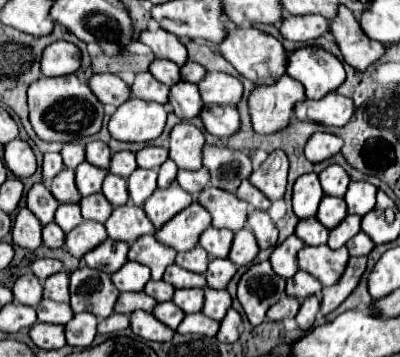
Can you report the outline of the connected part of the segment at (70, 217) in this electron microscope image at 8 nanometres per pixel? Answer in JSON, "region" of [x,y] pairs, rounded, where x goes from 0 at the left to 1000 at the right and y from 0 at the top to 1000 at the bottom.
{"region":[[[148,574],[143,597],[138,597],[138,625],[143,625],[163,653],[183,647],[203,619],[208,619],[208,608],[203,608],[198,574]]]}

